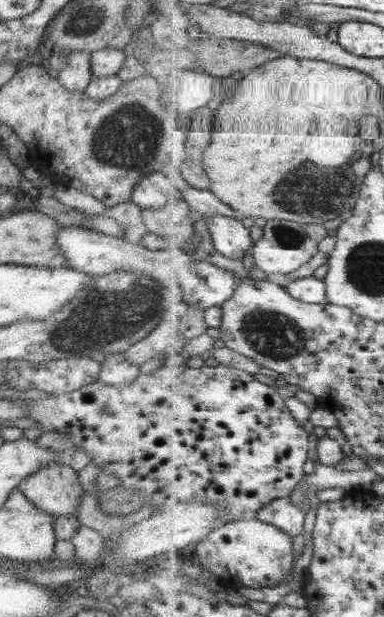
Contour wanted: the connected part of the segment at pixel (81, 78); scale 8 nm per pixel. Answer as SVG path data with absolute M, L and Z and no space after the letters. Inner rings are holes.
M68 51L65 55L66 66L58 72L56 79L65 90L83 91L88 85L88 80L93 76L89 66L91 53L88 51Z

